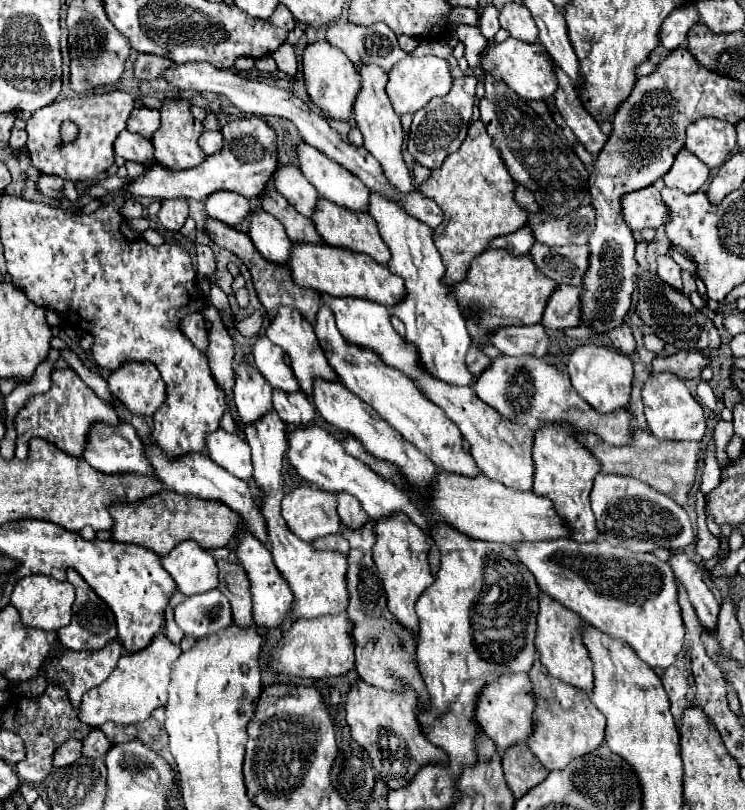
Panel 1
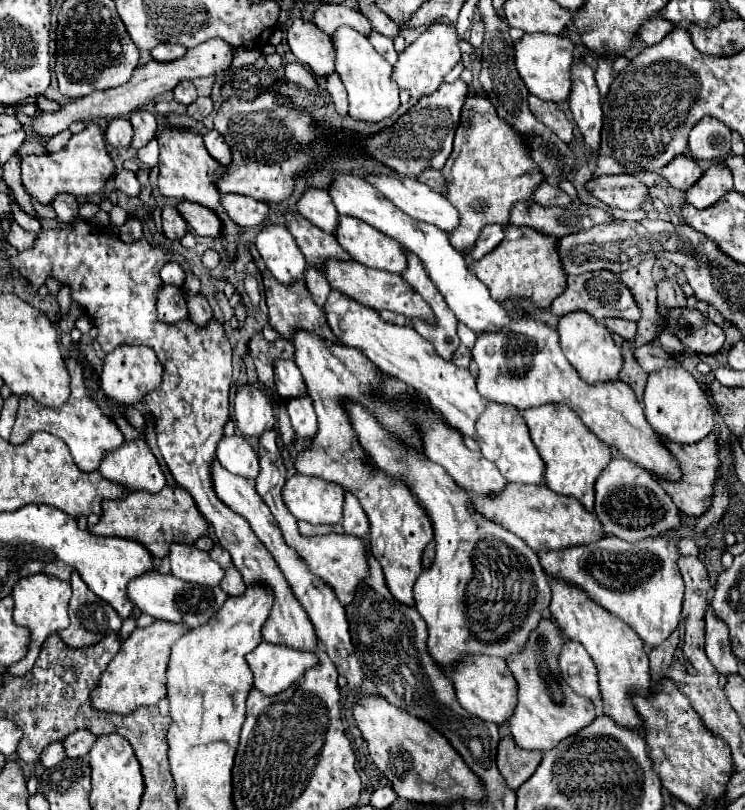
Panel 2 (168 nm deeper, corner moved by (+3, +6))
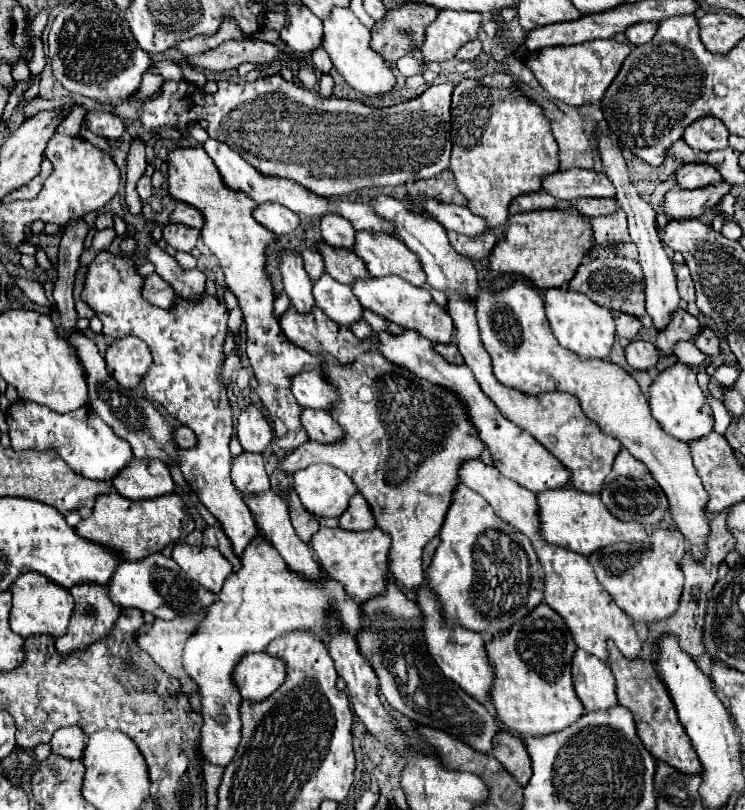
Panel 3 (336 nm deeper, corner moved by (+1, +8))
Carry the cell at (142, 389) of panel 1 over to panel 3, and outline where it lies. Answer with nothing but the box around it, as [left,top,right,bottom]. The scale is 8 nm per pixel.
[106,336,152,388]

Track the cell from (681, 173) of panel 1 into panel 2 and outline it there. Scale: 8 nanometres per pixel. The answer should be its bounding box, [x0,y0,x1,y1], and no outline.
[660,154,704,190]

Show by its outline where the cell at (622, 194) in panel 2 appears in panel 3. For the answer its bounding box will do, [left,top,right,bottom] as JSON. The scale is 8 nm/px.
[542,168,616,200]

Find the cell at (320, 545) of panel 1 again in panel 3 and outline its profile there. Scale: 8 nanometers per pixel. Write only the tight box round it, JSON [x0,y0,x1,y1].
[290,490,338,542]

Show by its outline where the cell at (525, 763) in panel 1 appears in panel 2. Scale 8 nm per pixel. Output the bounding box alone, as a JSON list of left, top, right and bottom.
[496,736,542,790]

